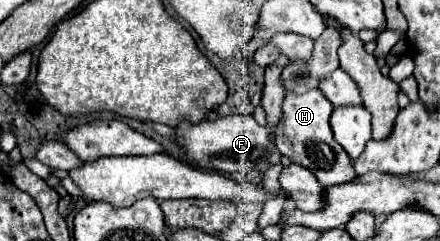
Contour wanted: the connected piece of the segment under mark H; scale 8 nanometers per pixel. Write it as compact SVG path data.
M321 90L305 92L303 96L285 96L283 102L283 120L277 126L275 146L277 150L287 156L291 162L303 164L309 168L323 186L335 186L351 182L357 174L353 170L353 160L343 150L341 144L335 142L329 116L333 112L333 104L323 96Z

